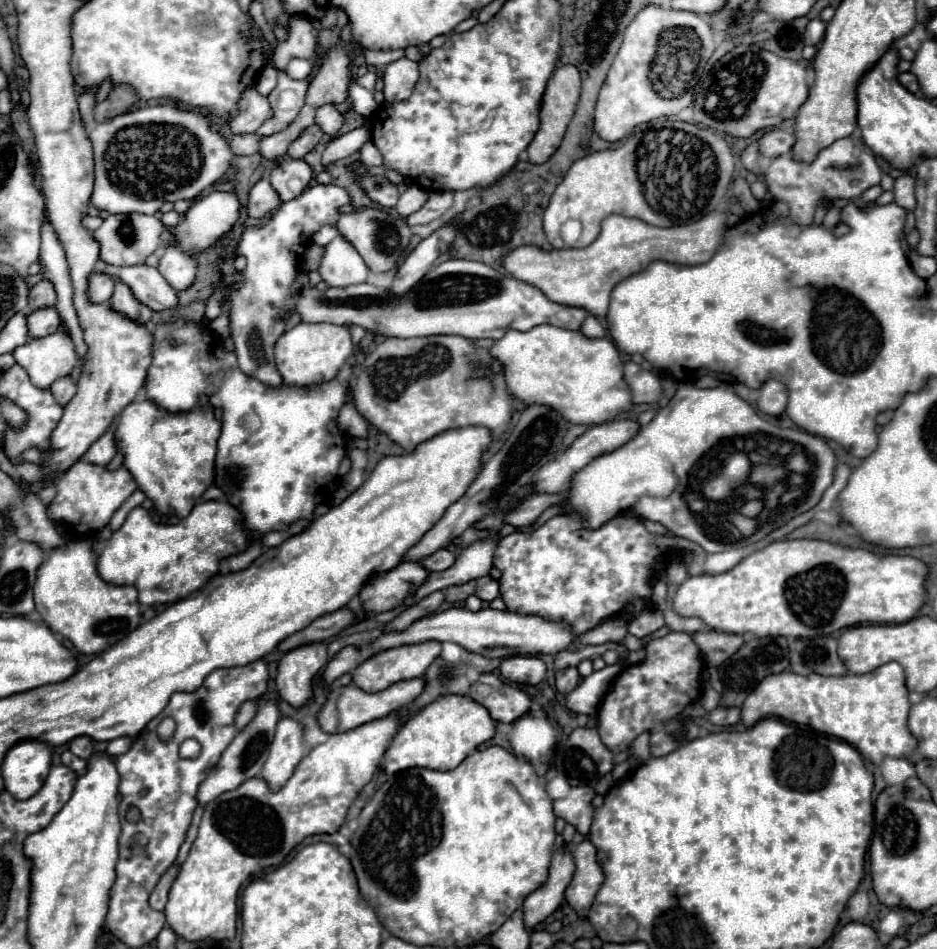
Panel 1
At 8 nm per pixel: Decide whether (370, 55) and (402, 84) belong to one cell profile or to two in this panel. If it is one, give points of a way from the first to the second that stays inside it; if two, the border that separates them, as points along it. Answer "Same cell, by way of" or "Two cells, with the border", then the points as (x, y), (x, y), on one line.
Two cells, with the border (380, 72), (384, 70), (384, 68), (389, 63), (397, 61), (397, 59), (401, 59), (401, 57), (405, 56)

